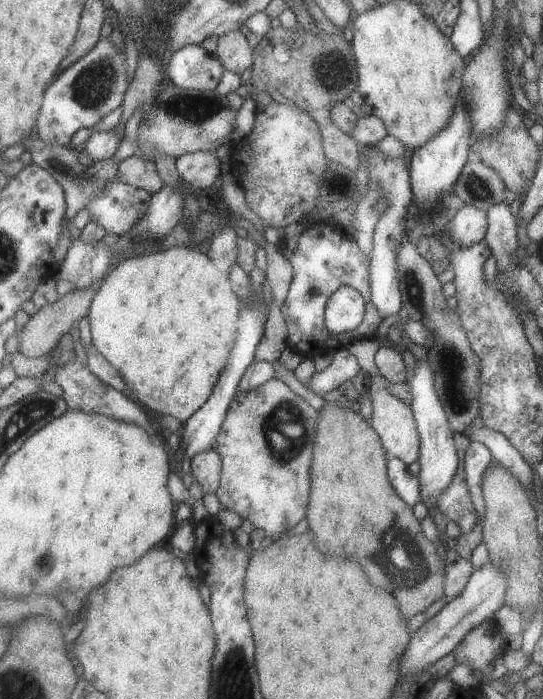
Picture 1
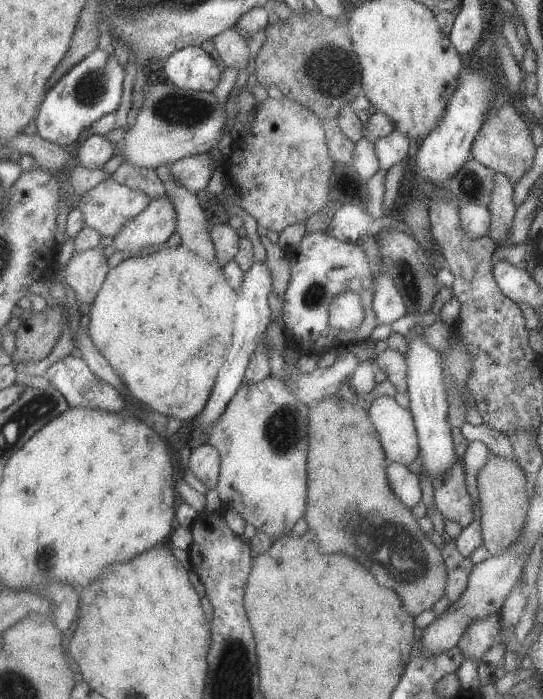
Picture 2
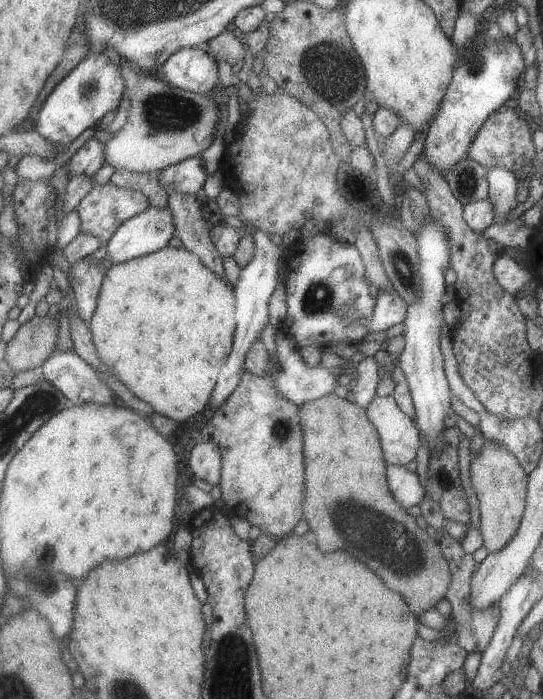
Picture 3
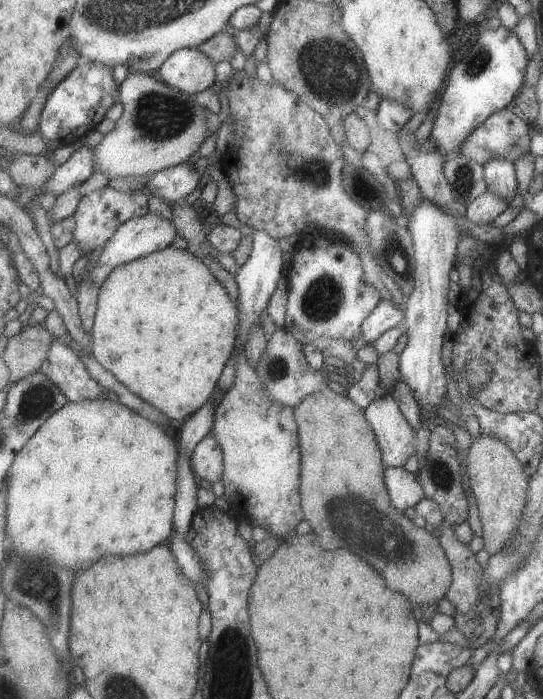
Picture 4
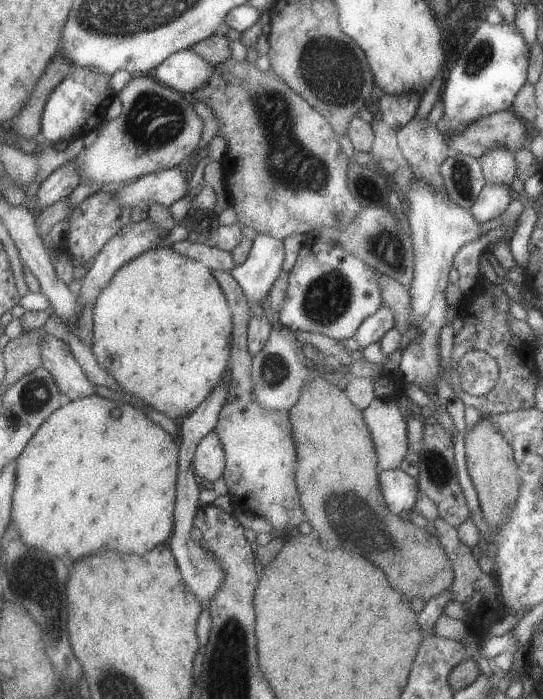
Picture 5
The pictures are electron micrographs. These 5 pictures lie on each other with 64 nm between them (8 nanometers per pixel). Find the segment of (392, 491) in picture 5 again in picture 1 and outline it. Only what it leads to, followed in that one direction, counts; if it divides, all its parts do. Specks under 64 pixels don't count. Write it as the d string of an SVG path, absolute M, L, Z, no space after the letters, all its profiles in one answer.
M395 457L387 460L387 474L394 491L413 508L421 498L419 478L412 476L408 466Z

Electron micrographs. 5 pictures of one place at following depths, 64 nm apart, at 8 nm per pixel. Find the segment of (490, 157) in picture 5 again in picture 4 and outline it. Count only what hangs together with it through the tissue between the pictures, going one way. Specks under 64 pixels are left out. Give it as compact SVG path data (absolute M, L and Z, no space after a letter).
M494 157L483 165L487 188L507 200L507 206L517 196L515 164L503 157Z

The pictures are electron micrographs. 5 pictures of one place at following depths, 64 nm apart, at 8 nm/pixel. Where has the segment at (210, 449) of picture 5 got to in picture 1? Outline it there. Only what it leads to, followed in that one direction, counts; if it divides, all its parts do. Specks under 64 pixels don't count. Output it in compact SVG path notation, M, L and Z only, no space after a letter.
M211 449L191 459L191 469L204 494L216 493L221 482L221 457Z

